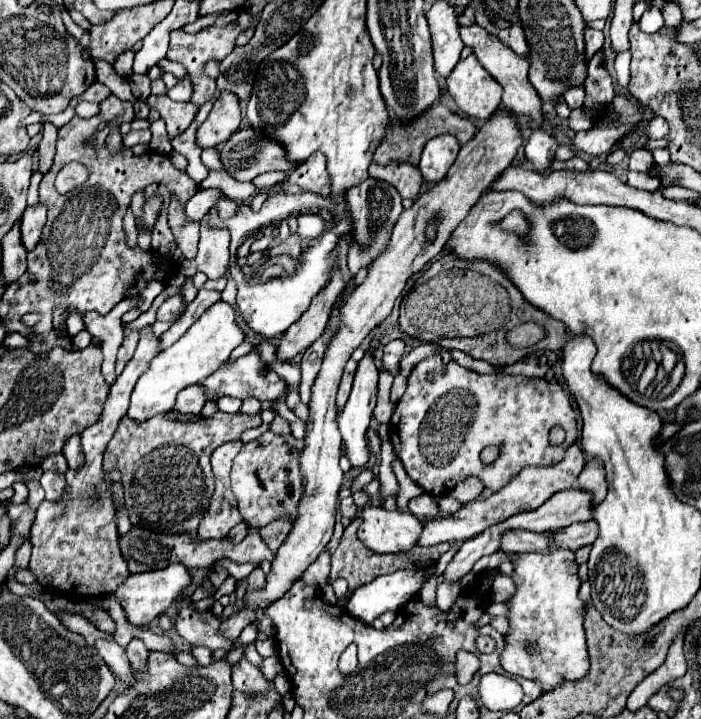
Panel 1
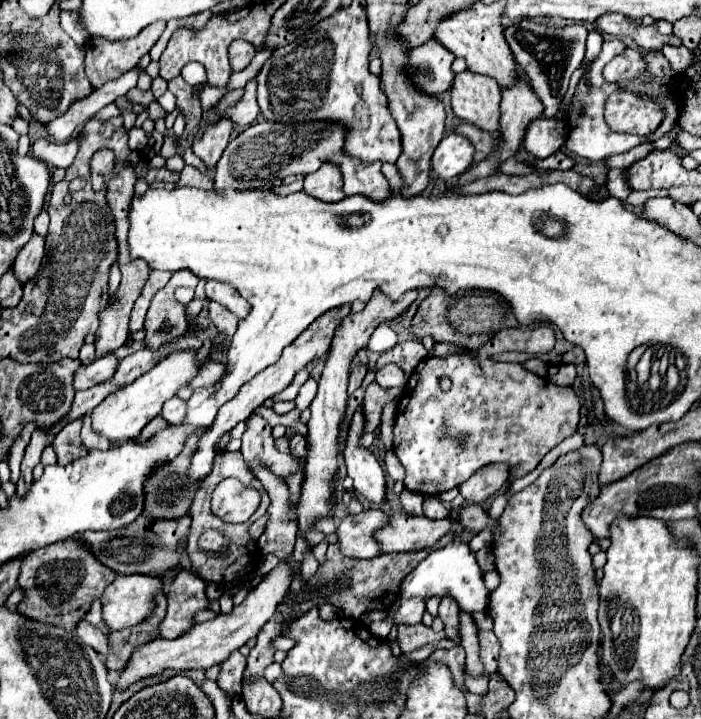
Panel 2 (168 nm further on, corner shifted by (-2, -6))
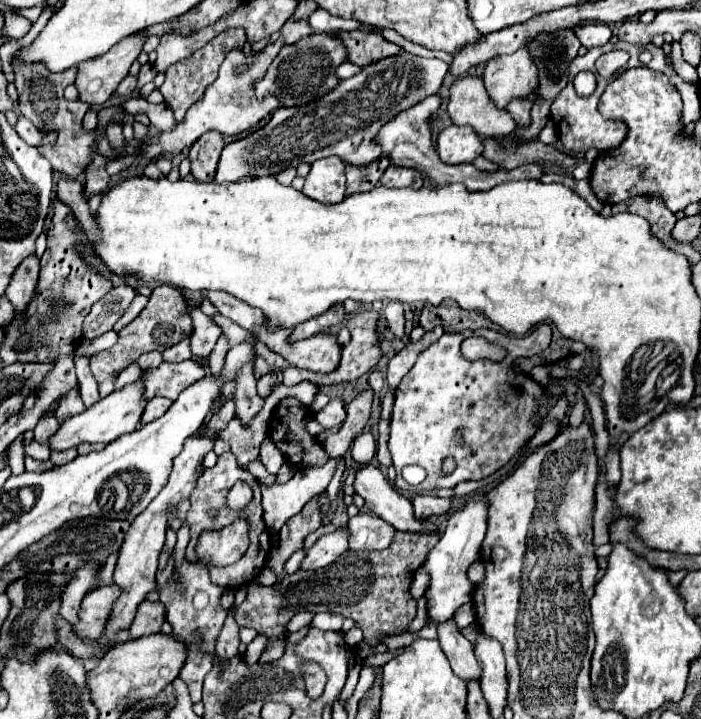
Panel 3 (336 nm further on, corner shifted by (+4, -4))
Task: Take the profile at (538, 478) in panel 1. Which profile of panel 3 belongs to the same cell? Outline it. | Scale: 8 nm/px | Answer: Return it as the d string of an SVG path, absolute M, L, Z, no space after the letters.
M364 512L350 518L346 524L346 530L348 530L350 550L370 550L370 552L390 546L390 540L396 532L382 518L374 514L364 514Z

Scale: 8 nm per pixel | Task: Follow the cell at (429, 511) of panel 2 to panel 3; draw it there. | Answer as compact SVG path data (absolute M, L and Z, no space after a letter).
M396 532L392 544L380 552L348 552L338 558L334 564L304 572L298 570L296 574L284 574L284 562L290 558L284 546L274 548L270 552L268 566L276 572L278 582L272 588L266 586L248 586L248 598L236 606L234 620L242 626L252 626L258 632L268 636L268 644L274 638L286 634L286 622L302 610L308 612L330 612L352 618L364 632L364 640L370 644L378 644L376 634L400 634L412 622L416 614L416 600L410 596L410 584L414 572L426 560L426 554L436 546L440 534L410 534L410 532Z

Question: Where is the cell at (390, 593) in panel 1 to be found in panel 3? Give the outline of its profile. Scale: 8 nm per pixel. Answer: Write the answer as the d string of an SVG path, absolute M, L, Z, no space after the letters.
M476 492L466 500L466 504L458 512L454 512L448 518L446 530L442 532L438 544L434 546L428 560L424 562L424 568L430 574L430 586L424 596L428 598L428 604L430 604L428 618L432 624L442 624L450 620L462 604L472 602L474 584L468 580L466 570L472 562L480 560L480 548L486 534L486 522L488 522L488 498L486 498L486 492Z

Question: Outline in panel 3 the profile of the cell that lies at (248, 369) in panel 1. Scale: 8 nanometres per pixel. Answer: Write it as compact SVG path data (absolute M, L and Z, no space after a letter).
M186 360L180 364L162 362L158 368L144 370L140 376L140 382L144 384L146 400L152 400L154 396L176 400L186 386L190 386L192 382L198 382L198 378L202 376L204 376L204 370L194 360Z

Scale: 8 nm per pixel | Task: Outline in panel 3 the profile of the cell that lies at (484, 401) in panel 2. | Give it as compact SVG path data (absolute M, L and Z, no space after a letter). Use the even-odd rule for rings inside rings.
M540 324L526 336L506 336L498 330L462 330L462 332L444 332L440 340L430 344L418 354L416 364L410 368L408 376L396 388L396 404L390 420L390 452L396 468L396 488L400 492L422 494L436 488L454 488L462 480L482 480L510 462L516 450L536 434L538 426L534 424L534 414L540 404L548 402L550 412L542 420L564 420L568 410L568 400L550 400L544 394L544 388L526 374L516 374L512 362L520 354L538 354L552 340L552 328ZM468 336L484 336L492 344L506 348L506 358L500 362L494 360L476 360L470 362L462 356L460 344ZM502 398L502 400L500 400ZM462 432L462 436L452 442L450 438ZM452 456L456 460L456 470L448 476L440 476L442 460ZM408 464L422 466L426 470L426 480L418 486L410 486L402 478L402 468Z

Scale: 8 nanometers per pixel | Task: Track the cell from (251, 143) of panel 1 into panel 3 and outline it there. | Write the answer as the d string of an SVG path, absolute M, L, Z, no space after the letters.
M402 52L398 56L390 56L384 60L378 60L370 66L364 66L356 76L342 80L334 90L330 90L330 94L324 94L320 100L316 102L308 102L304 106L292 106L292 108L278 108L270 122L256 130L254 134L230 142L224 146L220 162L218 162L218 172L214 182L238 182L240 178L246 176L268 176L268 174L278 174L282 170L286 170L288 166L296 168L300 162L316 162L320 158L328 158L328 156L340 156L346 164L356 164L356 166L366 166L370 162L374 162L382 150L378 146L378 142L374 142L378 130L390 122L390 118L394 118L396 114L400 114L402 110L408 110L410 106L414 106L416 102L420 102L422 98L436 94L438 88L442 86L442 80L448 72L448 64L436 58L420 58L420 56L412 56L408 52Z

